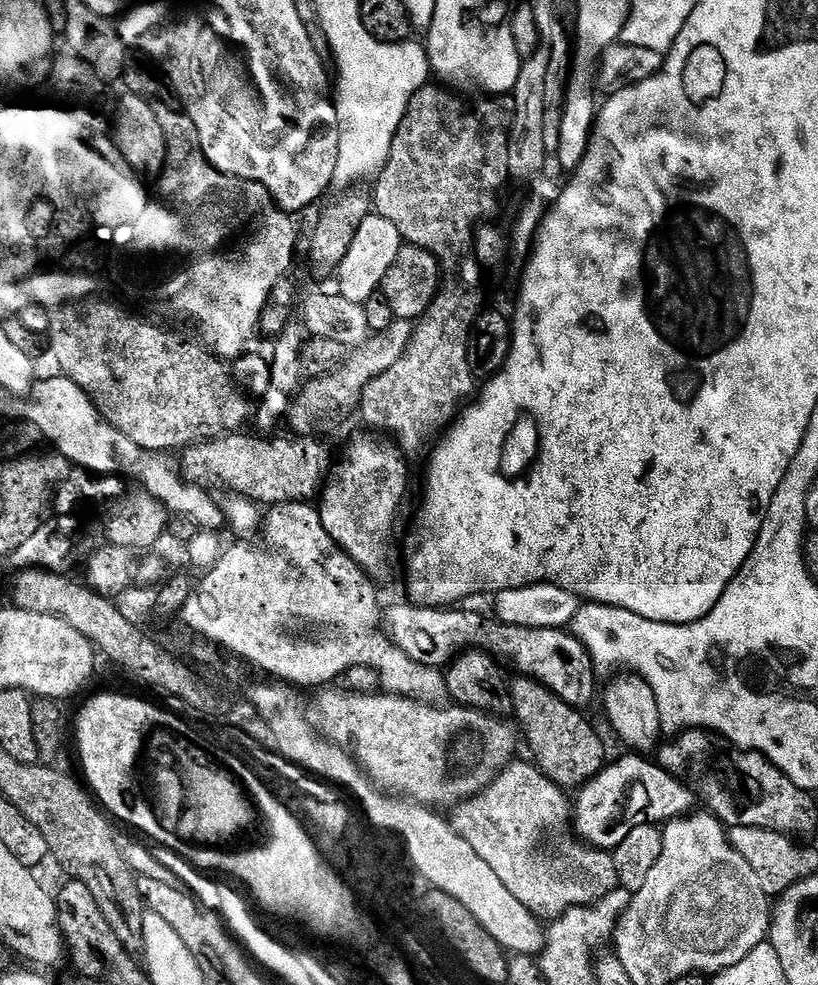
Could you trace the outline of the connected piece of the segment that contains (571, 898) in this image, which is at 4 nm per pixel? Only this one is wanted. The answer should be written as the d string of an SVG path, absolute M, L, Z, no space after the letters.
M513 762L496 777L495 782L479 796L471 801L470 806L459 809L460 817L451 821L452 828L470 846L474 846L474 854L502 878L502 886L522 902L531 912L536 913L537 917L555 918L563 912L569 912L571 908L579 908L589 904L595 904L606 894L610 894L620 884L620 875L616 869L616 857L611 851L601 850L595 846L583 846L576 852L576 860L580 863L580 880L572 876L576 868L572 865L572 860L568 856L560 856L557 860L544 860L540 853L540 847L544 844L544 835L551 828L556 828L559 824L569 823L570 820L570 800L567 800L565 789L555 784L550 777L544 775L535 763L519 764Z

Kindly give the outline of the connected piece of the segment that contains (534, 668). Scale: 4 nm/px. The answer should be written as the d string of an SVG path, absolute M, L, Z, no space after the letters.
M407 602L408 604L396 604L392 609L385 611L382 616L382 628L386 633L387 637L392 640L394 646L398 650L402 650L402 653L409 655L414 662L421 663L422 666L434 667L437 669L443 669L445 665L449 663L457 654L465 650L483 650L488 653L489 656L495 656L497 661L501 665L509 666L508 664L513 664L517 668L517 673L524 675L525 677L538 680L540 683L545 684L554 695L560 697L560 699L565 700L568 705L572 708L578 708L581 710L587 709L587 704L591 702L596 696L596 676L598 677L597 669L592 663L592 656L588 653L587 646L583 644L576 635L571 631L565 630L563 628L523 628L522 626L514 626L513 624L505 624L499 619L483 620L476 612L456 612L460 610L449 610L444 606L421 606L415 602Z

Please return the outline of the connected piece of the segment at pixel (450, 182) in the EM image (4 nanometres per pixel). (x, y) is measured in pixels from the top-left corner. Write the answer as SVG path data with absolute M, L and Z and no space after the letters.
M425 84L409 100L405 116L394 134L389 158L374 180L374 212L389 219L401 232L404 242L436 254L440 252L440 244L448 244L453 250L466 241L469 232L456 232L456 222L462 224L458 228L468 230L472 220L494 208L494 190L508 180L504 176L504 144L500 142L506 142L504 132L516 104L507 95L465 98L447 87L435 88L434 84Z

